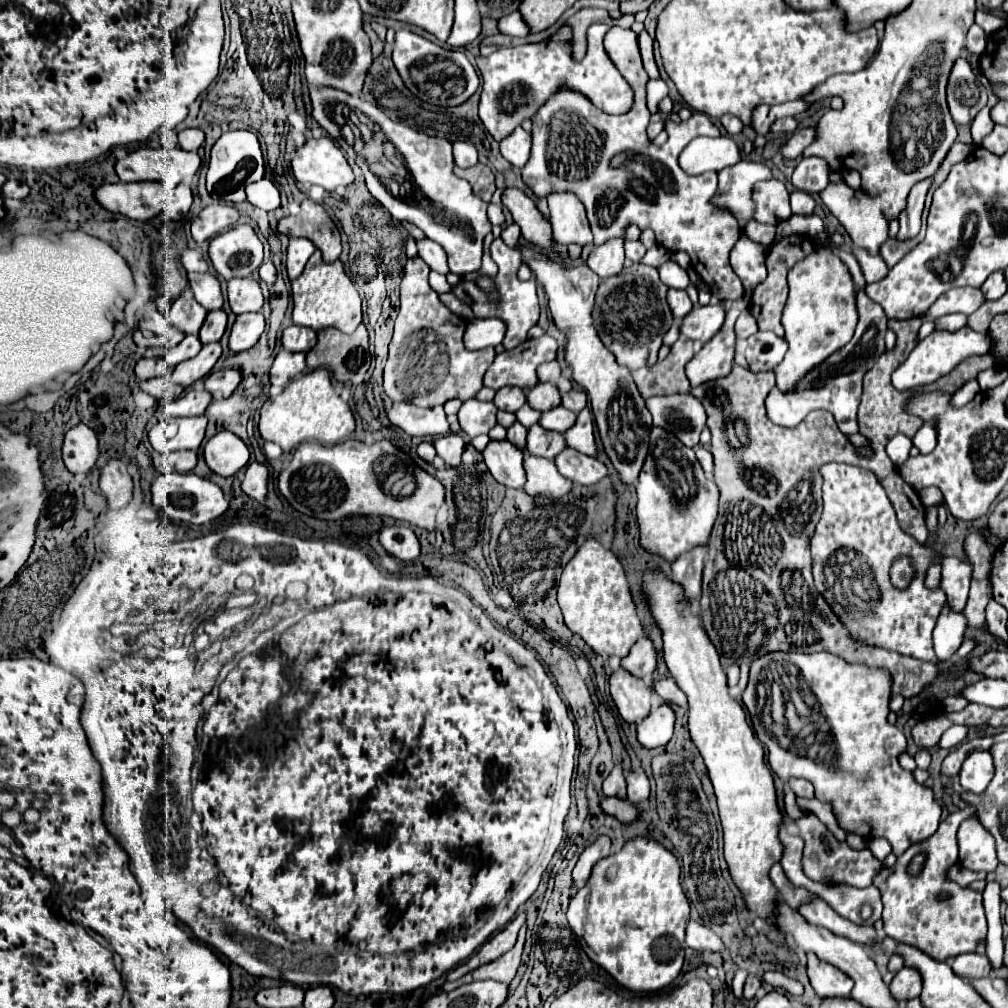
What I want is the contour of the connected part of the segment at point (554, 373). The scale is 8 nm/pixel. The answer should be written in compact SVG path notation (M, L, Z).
M546 362L546 364L542 364L542 368L538 368L538 378L542 382L556 384L562 392L568 392L570 390L570 382L566 378L562 378L558 362Z

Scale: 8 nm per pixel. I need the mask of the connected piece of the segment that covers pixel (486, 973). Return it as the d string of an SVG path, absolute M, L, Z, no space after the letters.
M522 928L522 932L518 934L516 946L514 946L510 952L506 952L506 956L500 956L498 960L494 960L494 962L490 962L490 964L484 964L482 968L476 968L476 970L472 972L474 980L498 980L498 982L510 984L512 978L516 976L518 966L520 966L522 946L524 946L524 928Z

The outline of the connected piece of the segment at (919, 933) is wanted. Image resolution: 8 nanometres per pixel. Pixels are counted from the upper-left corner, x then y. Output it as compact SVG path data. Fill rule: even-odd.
M958 810L942 820L934 836L922 840L922 844L912 844L902 856L898 856L892 868L882 868L878 876L874 876L874 886L882 894L882 904L884 904L882 920L884 920L886 936L894 938L896 942L920 948L934 960L948 960L950 956L970 952L972 948L978 948L978 944L984 942L986 938L982 894L972 888L962 888L958 884L950 884L950 882L946 884L946 880L940 880L946 868L958 862L956 834L963 820L956 816L956 812ZM916 850L926 850L928 858L918 878L910 878L906 874L906 864L916 854ZM940 894L948 894L948 898L942 900Z

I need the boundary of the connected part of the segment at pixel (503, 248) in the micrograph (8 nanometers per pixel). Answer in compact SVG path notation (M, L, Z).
M496 238L492 244L490 244L490 256L492 260L498 264L498 274L492 278L494 280L494 292L498 294L496 298L492 298L492 294L488 294L486 290L482 290L474 280L460 280L456 286L448 284L446 276L444 274L438 274L438 272L430 272L430 286L436 290L436 292L454 292L464 304L468 304L474 312L476 318L486 318L486 316L496 316L500 318L504 324L506 324L506 336L502 340L504 348L510 350L514 346L518 346L520 342L524 342L528 336L528 330L538 322L538 314L540 314L540 306L538 306L538 296L536 296L536 280L528 280L528 282L520 282L516 278L516 272L522 264L522 254L514 248L508 248L502 238Z

